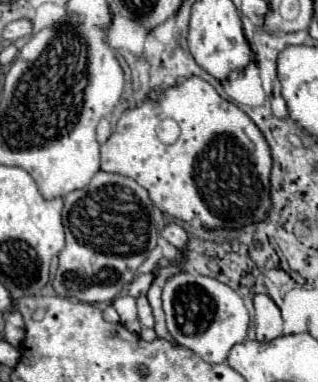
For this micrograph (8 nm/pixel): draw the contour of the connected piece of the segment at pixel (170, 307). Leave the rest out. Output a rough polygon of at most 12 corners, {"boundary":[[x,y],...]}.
{"boundary":[[177,273],[167,329],[207,363],[247,339],[243,299],[217,279]]}

